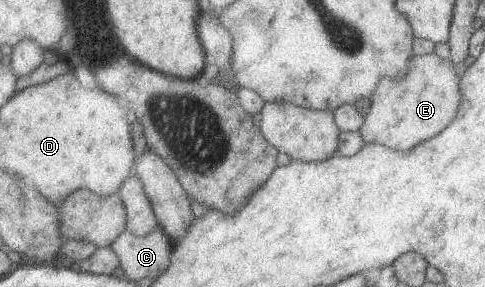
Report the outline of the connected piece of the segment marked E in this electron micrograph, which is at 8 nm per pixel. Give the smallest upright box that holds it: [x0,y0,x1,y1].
[359,51,462,150]

